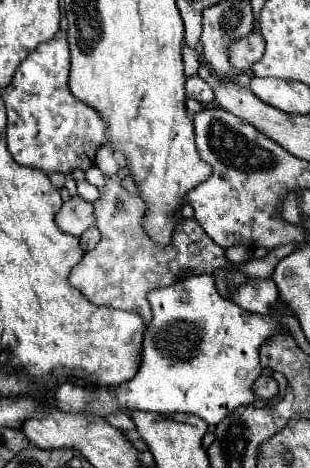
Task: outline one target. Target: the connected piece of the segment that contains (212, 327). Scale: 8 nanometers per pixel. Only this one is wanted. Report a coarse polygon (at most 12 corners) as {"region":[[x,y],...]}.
{"region":[[213,276],[147,294],[143,362],[113,392],[61,384],[67,412],[195,414],[255,400],[283,328]]}

